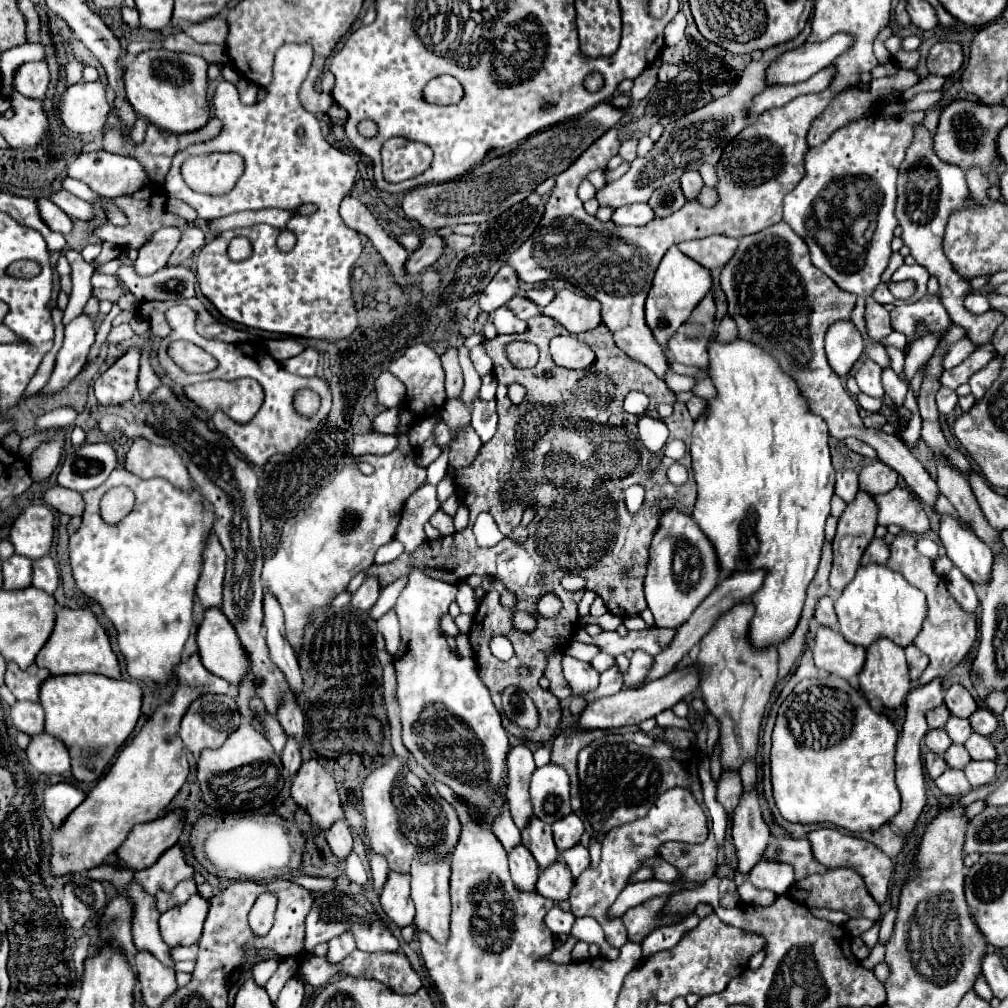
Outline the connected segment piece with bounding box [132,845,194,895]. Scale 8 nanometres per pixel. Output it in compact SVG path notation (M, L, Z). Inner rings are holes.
M178 845L166 851L152 867L146 871L136 871L132 883L138 883L148 895L156 895L158 891L172 891L180 881L192 879L194 867L184 861L184 853Z

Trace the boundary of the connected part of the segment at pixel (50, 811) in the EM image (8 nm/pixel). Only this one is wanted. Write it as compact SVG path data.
M56 783L44 789L44 811L48 819L58 827L72 809L84 801L84 793L70 783Z

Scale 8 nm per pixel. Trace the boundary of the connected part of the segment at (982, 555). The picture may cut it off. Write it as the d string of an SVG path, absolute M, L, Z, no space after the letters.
M942 515L940 541L950 561L964 573L974 585L988 585L992 573L992 551L972 531L958 525L956 519Z

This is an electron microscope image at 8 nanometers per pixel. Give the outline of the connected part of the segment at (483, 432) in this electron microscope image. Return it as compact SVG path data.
M476 399L472 403L472 429L480 435L482 443L488 443L492 435L496 433L498 413L496 413L496 401L480 401Z

